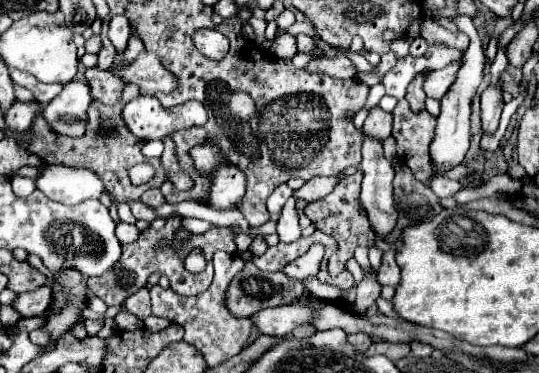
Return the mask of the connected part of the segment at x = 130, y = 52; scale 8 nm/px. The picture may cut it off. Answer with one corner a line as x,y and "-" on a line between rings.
132,33
129,37
127,47
124,51
125,61
127,61
127,63
131,63
131,61
134,61
135,57
137,57
137,55
139,55
139,53
141,53
143,50
143,43
134,33

